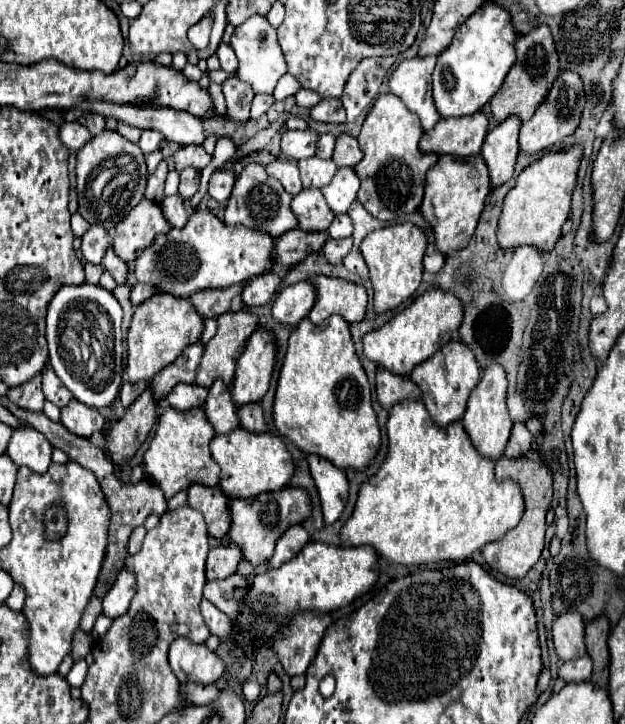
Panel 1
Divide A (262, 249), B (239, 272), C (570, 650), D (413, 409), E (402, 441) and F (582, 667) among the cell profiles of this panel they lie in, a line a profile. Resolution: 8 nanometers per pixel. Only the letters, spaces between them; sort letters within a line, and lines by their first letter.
A B
C
D E
F

